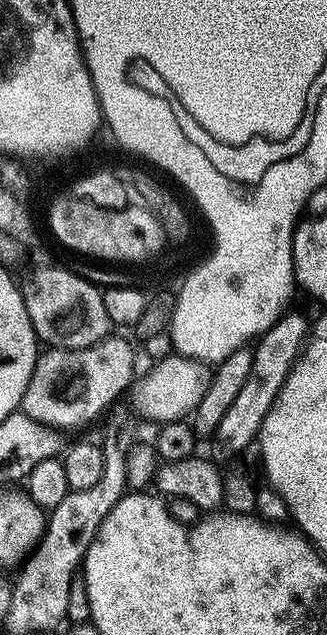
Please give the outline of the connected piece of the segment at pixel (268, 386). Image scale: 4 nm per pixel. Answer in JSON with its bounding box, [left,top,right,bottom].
[214,311,310,458]

